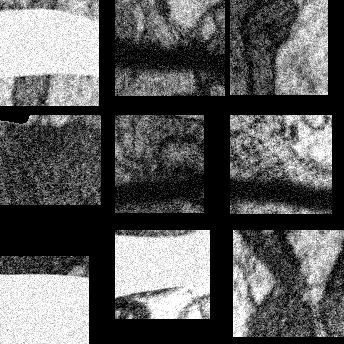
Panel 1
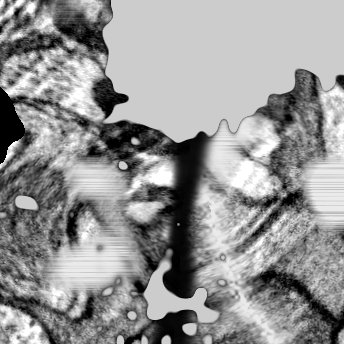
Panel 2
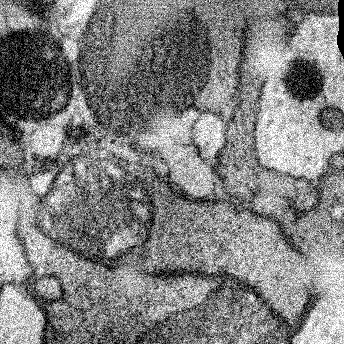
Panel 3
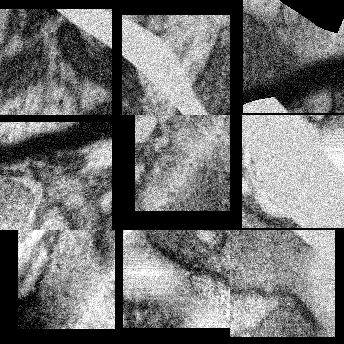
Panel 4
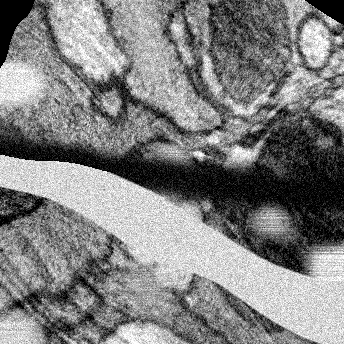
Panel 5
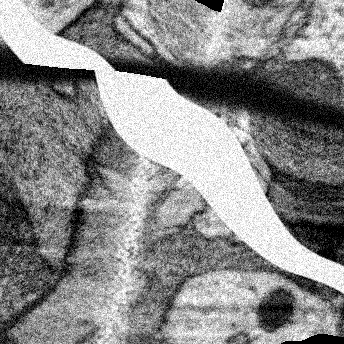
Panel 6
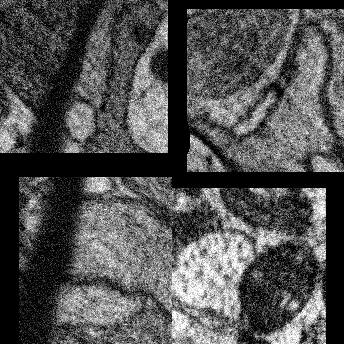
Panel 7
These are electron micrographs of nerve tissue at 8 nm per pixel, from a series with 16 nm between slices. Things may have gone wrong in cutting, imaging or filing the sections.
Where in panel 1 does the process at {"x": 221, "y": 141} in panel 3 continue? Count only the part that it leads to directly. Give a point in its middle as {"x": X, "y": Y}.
{"x": 0, "y": 95}

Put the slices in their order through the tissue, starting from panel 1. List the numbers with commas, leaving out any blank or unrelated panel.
1, 5, 4, 7, 6, 3, 2

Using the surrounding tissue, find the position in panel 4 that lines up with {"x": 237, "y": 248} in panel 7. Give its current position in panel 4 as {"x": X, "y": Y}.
{"x": 57, "y": 106}

